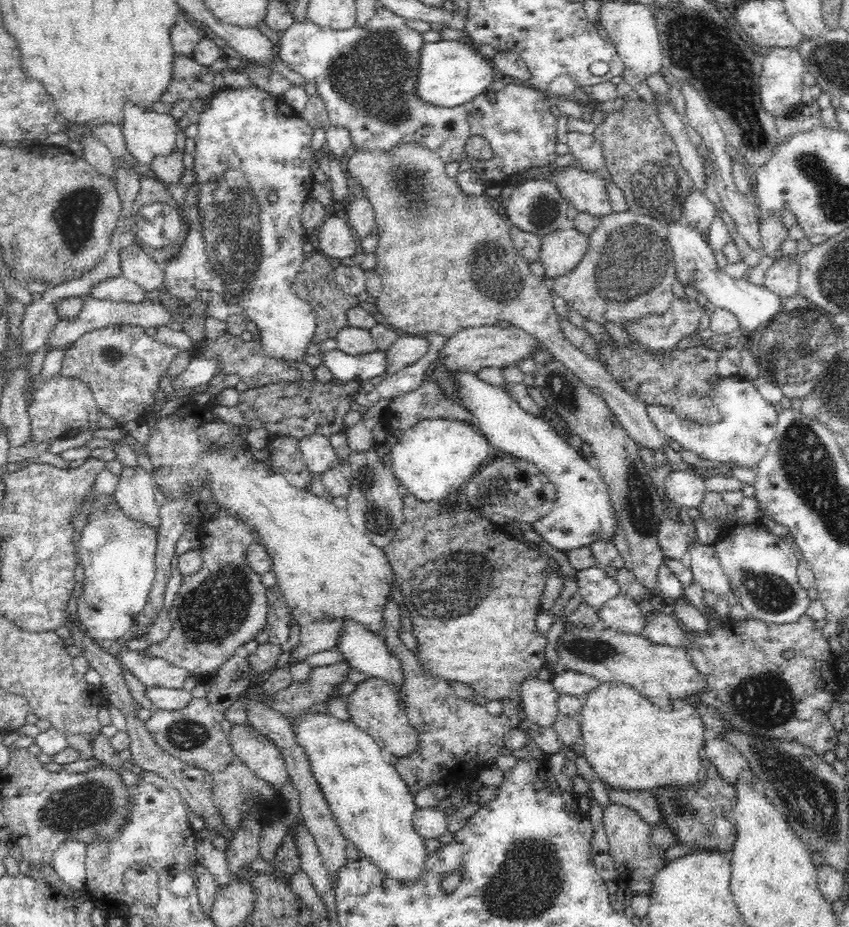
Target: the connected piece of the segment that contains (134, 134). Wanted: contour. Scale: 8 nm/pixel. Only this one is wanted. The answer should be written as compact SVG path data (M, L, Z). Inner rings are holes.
M126 104L122 114L121 129L126 149L142 162L144 168L156 156L170 156L177 148L177 120L171 113L156 113Z

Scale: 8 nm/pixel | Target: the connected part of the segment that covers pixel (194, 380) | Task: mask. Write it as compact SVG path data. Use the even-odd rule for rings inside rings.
M194 357L190 360L188 368L176 376L176 379L170 379L169 383L172 383L174 390L194 388L200 385L208 385L216 374L221 374L221 366L217 360Z

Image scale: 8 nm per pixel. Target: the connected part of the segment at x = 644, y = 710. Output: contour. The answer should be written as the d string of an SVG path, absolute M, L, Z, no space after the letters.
M602 682L586 694L578 715L584 741L583 756L610 789L620 791L649 791L661 787L692 788L706 781L701 749L704 745L704 723L692 701L672 700L669 708L660 708L627 684Z

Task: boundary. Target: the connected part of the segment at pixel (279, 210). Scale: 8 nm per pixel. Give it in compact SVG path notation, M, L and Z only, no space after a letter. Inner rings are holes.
M250 85L244 88L222 88L214 96L212 96L206 103L206 107L199 116L198 133L195 136L195 150L192 153L194 157L195 182L188 185L185 204L180 208L180 212L187 224L187 234L184 242L181 244L180 252L176 254L174 260L162 264L164 269L164 284L163 289L169 292L174 297L175 303L184 302L186 306L191 302L197 300L198 293L201 290L208 290L212 294L220 292L225 297L225 301L229 304L238 304L244 309L244 314L250 317L250 320L258 327L260 331L260 347L266 355L274 362L296 366L296 362L302 362L306 356L306 346L313 342L316 333L317 315L312 304L308 301L302 301L292 290L292 283L301 269L301 264L305 261L304 241L307 239L301 233L301 212L304 208L304 203L310 197L310 191L314 184L314 177L312 175L311 156L310 156L310 142L314 134L313 128L302 118L299 117L298 112L290 107L280 95L272 95L266 90L257 85ZM268 192L276 192L278 200L270 202L267 199Z

